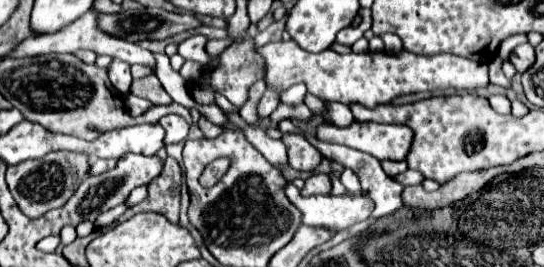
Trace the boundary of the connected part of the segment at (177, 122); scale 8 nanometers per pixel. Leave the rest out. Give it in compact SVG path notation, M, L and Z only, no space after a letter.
M166 115L164 119L160 119L160 125L164 127L166 135L164 135L164 145L170 145L170 143L178 143L182 139L186 139L188 135L188 129L190 125L180 117L180 115Z

